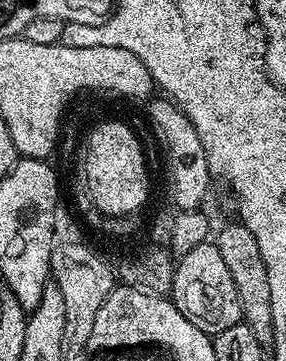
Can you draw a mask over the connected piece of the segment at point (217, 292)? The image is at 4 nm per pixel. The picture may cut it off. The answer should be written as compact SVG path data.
M215 243L194 246L190 254L179 257L170 287L172 303L186 319L198 326L198 330L210 337L214 338L222 330L230 330L230 326L243 321L242 302L238 302L238 286L234 286L234 277L230 275L222 254L218 254Z

